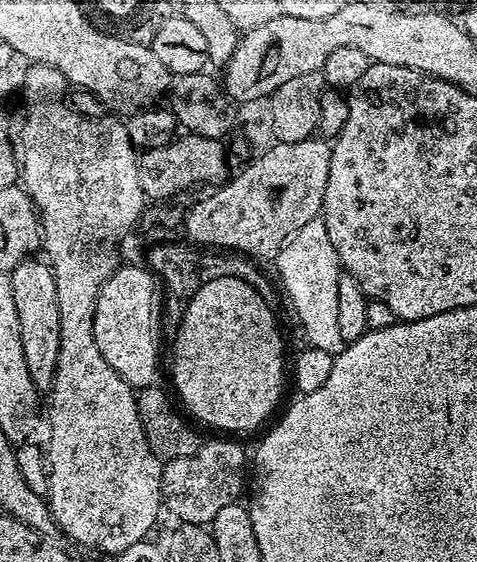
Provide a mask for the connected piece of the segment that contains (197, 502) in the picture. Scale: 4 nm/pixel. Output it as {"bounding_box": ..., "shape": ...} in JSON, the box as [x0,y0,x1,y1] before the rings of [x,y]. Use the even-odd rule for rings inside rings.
{"bounding_box":[161,439,245,525],"shape":[[[225,439],[206,440],[195,455],[164,462],[161,470],[161,492],[164,508],[178,522],[187,525],[209,525],[223,509],[240,500],[243,489],[239,471],[245,463],[242,447]]]}

